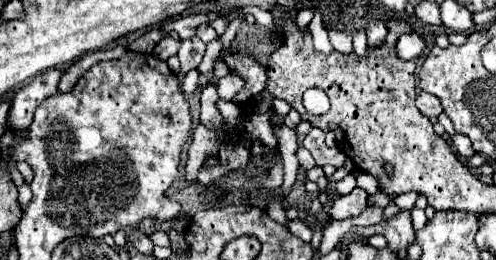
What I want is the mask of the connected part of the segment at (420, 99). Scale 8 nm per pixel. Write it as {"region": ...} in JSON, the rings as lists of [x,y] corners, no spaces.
{"region":[[[421,91],[421,93],[417,95],[417,107],[419,107],[419,111],[421,111],[425,117],[429,117],[429,119],[437,117],[437,115],[443,111],[439,99],[437,99],[435,95],[431,95],[431,93],[425,93],[425,91]]]}

